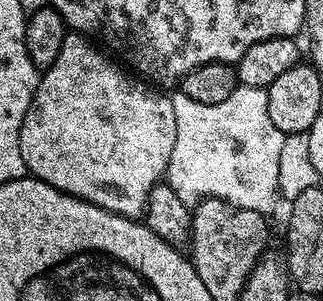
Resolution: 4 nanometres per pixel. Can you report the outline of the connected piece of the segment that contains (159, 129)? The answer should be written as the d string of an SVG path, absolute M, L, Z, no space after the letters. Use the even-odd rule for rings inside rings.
M75 32L65 33L64 39L62 40L62 52L58 52L58 60L54 60L54 64L50 64L48 69L40 74L40 83L37 84L37 90L34 92L34 100L22 120L22 128L20 129L20 151L22 152L24 168L31 177L42 180L54 188L58 188L63 194L80 198L83 202L89 202L98 208L109 210L123 218L140 220L145 217L145 211L148 208L148 199L151 196L152 190L162 182L162 179L168 173L170 152L174 152L174 136L176 135L174 104L167 93L153 88L147 81L141 80L136 76L127 78L111 62L113 59L107 53L104 53L105 55L99 54L91 45L95 46L83 34Z

